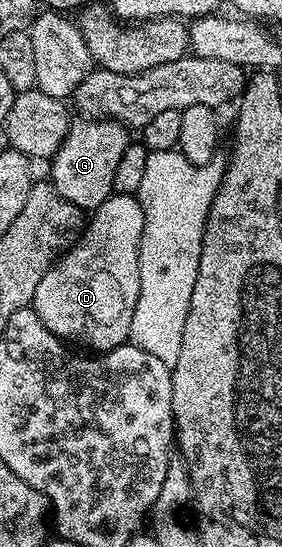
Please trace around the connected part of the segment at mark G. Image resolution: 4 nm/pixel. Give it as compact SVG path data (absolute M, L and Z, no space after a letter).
M76 120L61 147L49 161L49 183L57 191L57 195L61 195L61 199L69 199L69 203L84 211L101 207L101 203L105 203L105 199L109 199L115 192L113 171L117 171L117 163L121 155L125 155L125 147L132 144L133 137L130 135L132 136L128 126L121 125L118 121Z

